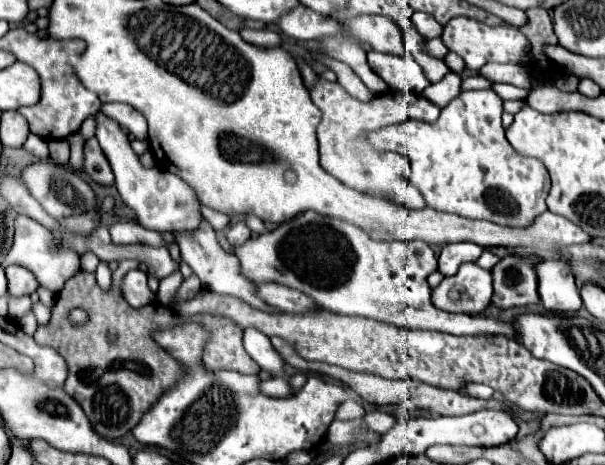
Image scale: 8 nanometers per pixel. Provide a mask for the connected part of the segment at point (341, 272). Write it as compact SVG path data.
M306 211L306 213L296 215L292 221L282 223L278 229L270 233L264 233L256 239L248 239L242 247L234 249L234 253L240 259L242 273L248 279L256 283L278 283L278 285L286 285L290 289L302 291L310 295L322 309L328 309L340 315L360 315L360 317L368 317L376 321L380 321L382 315L386 315L388 321L384 319L384 323L392 323L398 327L428 329L428 331L440 331L448 335L484 335L484 337L504 335L508 339L518 339L518 331L510 323L484 317L484 315L474 315L474 317L460 315L460 313L452 315L452 313L432 307L430 303L432 289L428 287L426 277L434 273L438 265L436 265L434 251L424 241L404 243L398 239L392 239L392 241L372 239L368 231L348 221L320 215L316 211Z

